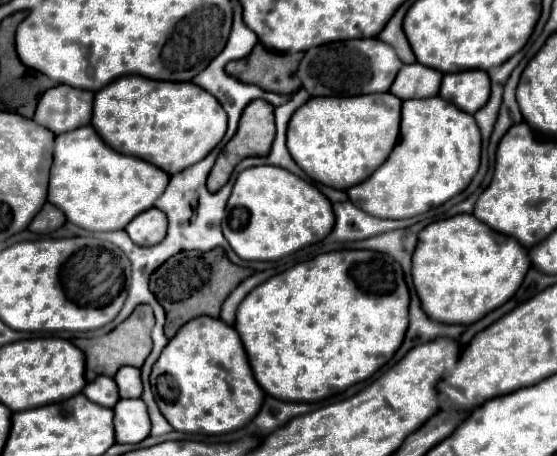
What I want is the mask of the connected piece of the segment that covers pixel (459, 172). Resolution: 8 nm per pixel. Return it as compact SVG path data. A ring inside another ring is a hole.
M440 96L422 98L422 100L406 100L402 104L402 126L400 126L400 140L394 146L388 160L372 174L372 178L364 180L362 184L348 190L350 202L360 206L360 210L376 216L376 218L412 218L418 214L428 212L432 206L440 206L452 196L460 194L474 178L480 168L480 128L472 114L464 114L452 102L446 102Z

